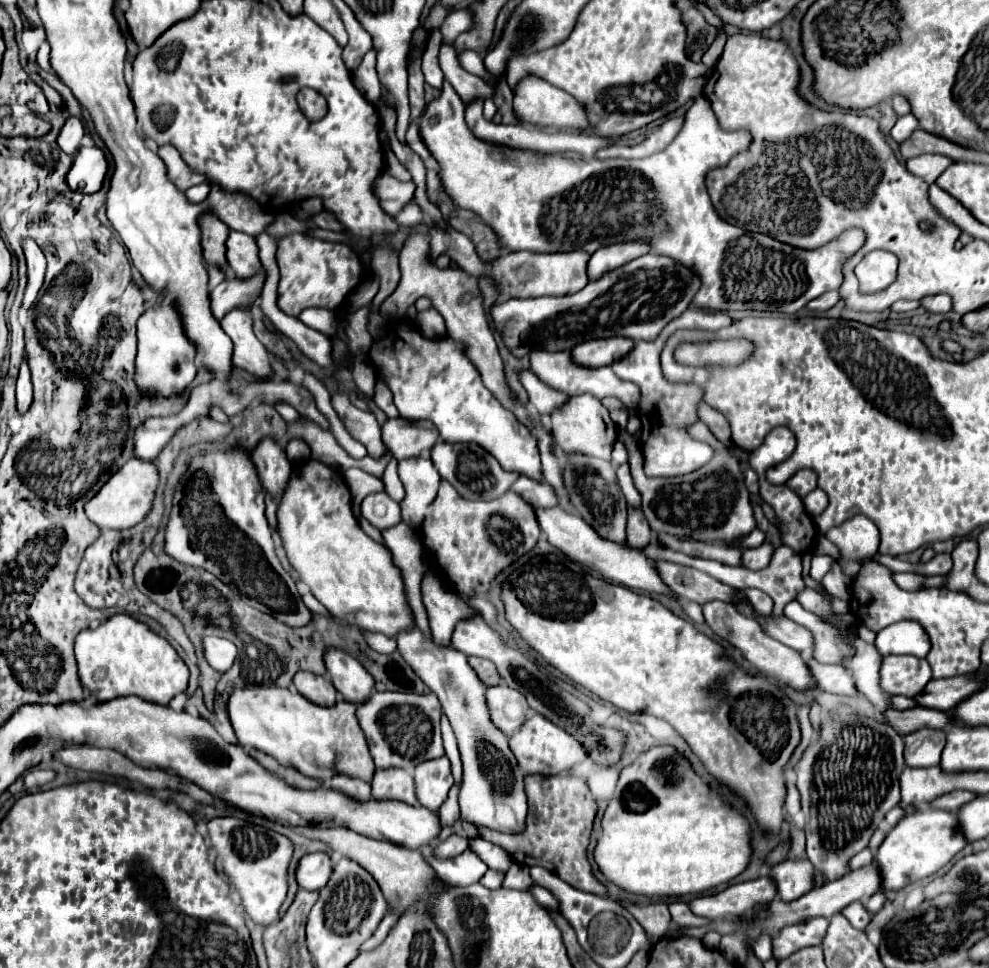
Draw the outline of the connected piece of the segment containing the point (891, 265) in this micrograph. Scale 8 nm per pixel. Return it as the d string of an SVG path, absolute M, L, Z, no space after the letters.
M888 250L870 252L858 266L856 276L860 280L862 292L878 292L888 288L896 280L898 258Z

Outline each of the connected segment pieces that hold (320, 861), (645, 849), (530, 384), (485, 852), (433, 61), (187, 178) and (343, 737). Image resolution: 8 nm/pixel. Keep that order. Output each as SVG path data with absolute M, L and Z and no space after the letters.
M324 852L308 854L300 860L296 868L296 880L304 890L322 890L328 884L332 870L334 870L334 862L328 854Z
M654 746L646 752L642 752L632 764L624 766L620 772L620 780L616 784L614 796L604 812L602 818L602 836L598 838L598 846L596 846L596 864L600 866L602 874L612 880L616 886L620 886L626 892L632 894L644 894L644 896L682 896L682 894L700 894L706 892L710 888L716 888L720 884L730 882L732 878L736 878L738 874L742 874L752 858L752 828L750 822L738 814L738 810L734 810L726 800L722 800L718 794L712 794L710 786L692 770L690 762L674 748L674 746Z
M520 370L518 378L528 394L528 404L532 404L532 408L536 408L540 414L550 414L556 406L560 406L560 402L564 402L564 398L568 398L564 392L558 392L546 384L542 384L538 380L536 374L532 374L530 370Z
M474 838L470 840L470 846L476 854L480 854L480 858L492 868L492 870L508 870L514 860L510 856L510 852L506 852L502 846L496 846L496 844L490 844L482 838Z
M434 30L428 38L428 44L426 44L426 50L424 50L424 56L422 56L422 72L426 76L426 82L432 86L432 88L442 88L442 70L438 66L438 50L440 50L440 44L442 44L442 38L440 38L440 32Z
M160 146L158 148L158 156L164 160L166 168L168 168L168 178L172 178L172 182L176 184L178 190L188 190L190 186L202 184L206 180L204 174L194 172L180 156L180 152L172 146Z
M278 686L236 688L232 690L228 698L228 716L240 746L258 748L260 752L272 754L282 766L292 766L300 770L302 774L308 774L310 778L324 778L324 782L328 782L332 774L338 774L338 772L352 774L356 778L362 778L364 782L370 782L374 776L376 766L372 762L372 756L368 754L368 744L364 742L364 734L356 722L354 710L356 706L346 700L338 700L330 708L316 706L308 702L302 694L290 692L288 688L278 688Z

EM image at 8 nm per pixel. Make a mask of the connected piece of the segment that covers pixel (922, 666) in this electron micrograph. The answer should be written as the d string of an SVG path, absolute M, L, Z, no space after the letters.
M886 656L880 676L880 684L888 694L916 698L932 680L932 670L926 660L916 656Z

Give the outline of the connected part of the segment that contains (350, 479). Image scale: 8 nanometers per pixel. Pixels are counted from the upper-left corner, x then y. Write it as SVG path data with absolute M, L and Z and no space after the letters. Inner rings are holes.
M346 470L344 476L346 476L346 484L352 492L354 504L360 504L368 494L382 492L382 486L384 486L382 480L364 470Z

